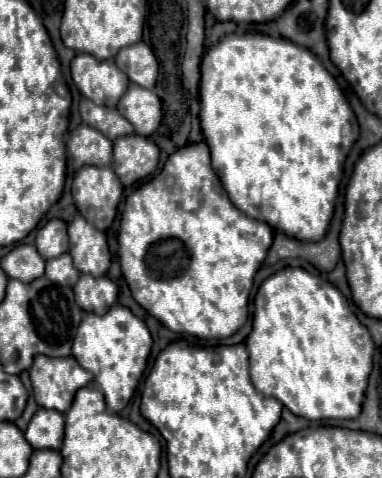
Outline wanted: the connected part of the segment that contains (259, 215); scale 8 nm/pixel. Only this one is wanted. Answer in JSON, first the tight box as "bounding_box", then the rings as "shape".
{"bounding_box":[199,33,359,241],"shape":[[[229,33],[225,37],[221,37],[219,43],[215,43],[213,47],[207,49],[207,53],[201,59],[201,81],[199,81],[199,99],[201,99],[201,111],[199,111],[199,119],[201,119],[201,131],[205,137],[205,143],[211,149],[211,165],[217,173],[217,177],[221,179],[225,191],[229,193],[233,205],[237,205],[237,209],[241,209],[245,215],[265,221],[269,223],[275,231],[283,231],[285,235],[299,239],[299,241],[321,241],[331,215],[333,215],[333,207],[335,207],[335,197],[337,197],[337,187],[343,175],[343,161],[349,153],[349,149],[353,147],[355,139],[359,137],[359,123],[355,113],[351,111],[345,95],[341,93],[337,81],[333,79],[333,75],[323,67],[323,63],[319,61],[317,55],[313,55],[309,49],[295,45],[293,41],[287,41],[284,38],[274,38],[263,33]]]}

